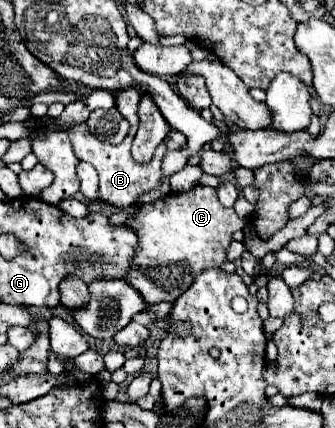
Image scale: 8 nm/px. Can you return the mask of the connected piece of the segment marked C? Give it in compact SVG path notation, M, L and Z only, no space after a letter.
M194 186L188 192L168 194L166 198L156 200L152 204L142 204L138 216L126 226L130 226L136 232L138 248L136 248L136 252L132 256L130 272L124 276L124 282L128 282L132 288L138 290L138 294L148 304L146 310L152 312L154 304L160 304L160 302L174 304L174 300L182 292L186 292L188 284L192 284L196 274L200 274L204 268L222 266L222 262L226 262L226 250L230 246L232 234L236 230L244 228L244 220L234 212L234 208L224 208L216 200L216 190L214 188Z

